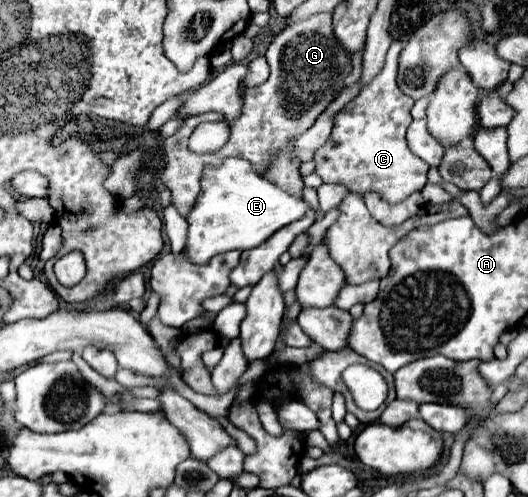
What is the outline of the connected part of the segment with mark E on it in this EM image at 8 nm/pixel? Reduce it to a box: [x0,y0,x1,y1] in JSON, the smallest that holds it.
[185,158,311,264]

